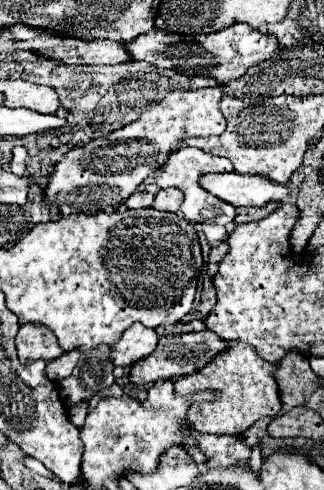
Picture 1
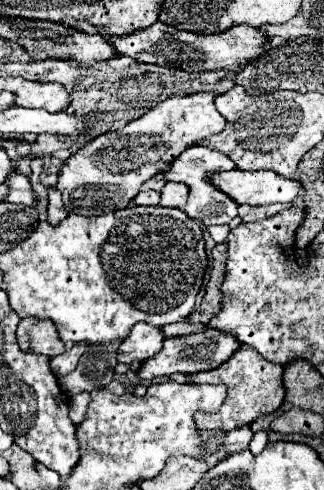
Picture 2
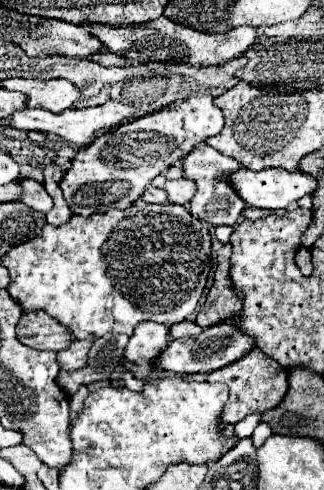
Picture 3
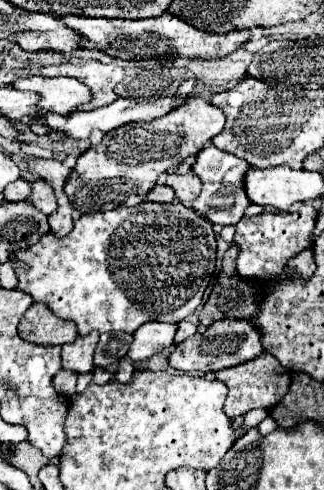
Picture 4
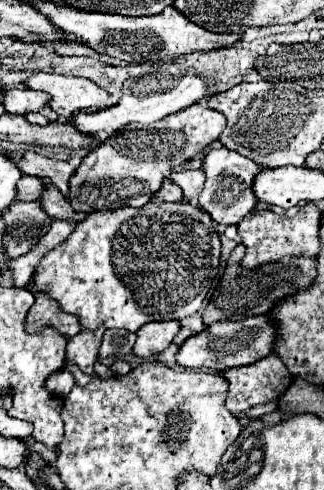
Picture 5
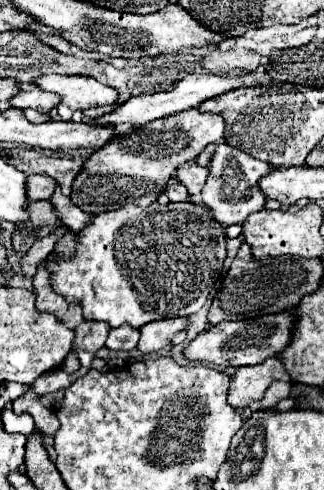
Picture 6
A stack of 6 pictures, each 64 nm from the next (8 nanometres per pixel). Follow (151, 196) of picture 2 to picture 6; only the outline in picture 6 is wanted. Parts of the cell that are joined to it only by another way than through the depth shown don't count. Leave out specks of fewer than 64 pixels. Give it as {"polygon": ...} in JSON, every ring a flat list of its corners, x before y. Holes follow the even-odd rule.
{"polygon":[[174,178,168,180,168,184,166,184,166,188,164,188,164,194,166,194,166,198,172,200,172,202,180,202,180,200,186,200,186,198,188,198,186,188,184,188,178,180,174,180]]}

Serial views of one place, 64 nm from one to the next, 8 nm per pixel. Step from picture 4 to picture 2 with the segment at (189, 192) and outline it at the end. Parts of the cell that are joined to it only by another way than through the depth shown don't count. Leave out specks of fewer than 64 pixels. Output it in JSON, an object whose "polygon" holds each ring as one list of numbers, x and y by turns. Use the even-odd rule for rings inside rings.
{"polygon":[[164,184,160,190,160,204,168,208,184,208,184,200,188,198,188,188,184,184]]}

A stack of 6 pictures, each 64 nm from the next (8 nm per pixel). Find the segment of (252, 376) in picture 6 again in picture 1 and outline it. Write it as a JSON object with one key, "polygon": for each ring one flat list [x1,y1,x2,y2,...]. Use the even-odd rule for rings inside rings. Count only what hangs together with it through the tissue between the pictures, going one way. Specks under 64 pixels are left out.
{"polygon":[[228,342,226,350,220,352,210,364,200,368,198,372,178,378,174,384,174,392,180,396,190,396,202,390,216,392,212,402,192,402,188,408,188,420,194,424,198,432,206,434,242,434,246,432,256,420,264,416,276,416,282,408,280,394,276,388,276,380,272,372,276,370,274,364,262,360,256,350,244,342]]}

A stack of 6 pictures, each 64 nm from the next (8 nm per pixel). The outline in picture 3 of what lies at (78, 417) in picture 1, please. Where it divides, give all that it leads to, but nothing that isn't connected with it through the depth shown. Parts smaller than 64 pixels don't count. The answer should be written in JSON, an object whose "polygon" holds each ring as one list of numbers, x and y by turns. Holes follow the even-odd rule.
{"polygon":[[81,386,76,394,72,395,69,399,70,418,74,419,83,408,83,402,88,396,89,390,87,386]]}

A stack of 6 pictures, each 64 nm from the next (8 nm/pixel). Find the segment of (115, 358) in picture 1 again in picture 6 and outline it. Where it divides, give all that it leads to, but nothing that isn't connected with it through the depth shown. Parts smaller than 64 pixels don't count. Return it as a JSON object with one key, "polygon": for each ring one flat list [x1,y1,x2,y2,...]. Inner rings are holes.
{"polygon":[[172,318,172,320,158,320,152,324,144,324,144,328,140,328,140,340,136,348,142,354,158,352,170,344,174,334,186,330,186,326,188,326,186,318]]}

